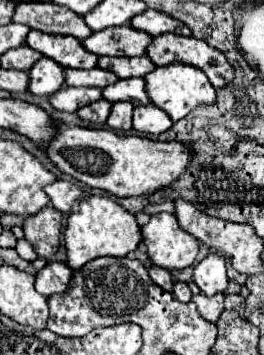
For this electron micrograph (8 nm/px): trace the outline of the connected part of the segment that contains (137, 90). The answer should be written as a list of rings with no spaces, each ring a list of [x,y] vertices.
[[[140,77],[132,79],[120,79],[118,83],[102,89],[102,95],[106,101],[116,103],[116,101],[130,101],[132,105],[148,105],[150,97],[146,95],[146,81]]]

